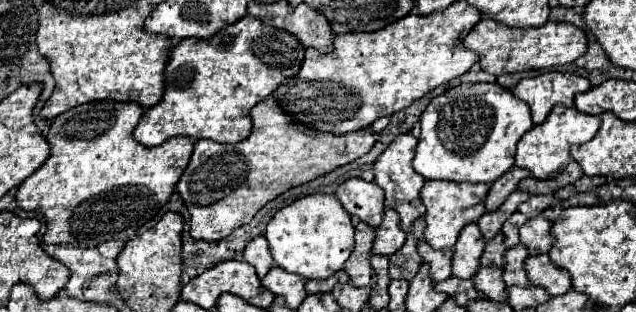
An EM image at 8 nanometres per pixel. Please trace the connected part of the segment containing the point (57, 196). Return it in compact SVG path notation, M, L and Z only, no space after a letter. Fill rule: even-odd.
M90 101L78 105L62 115L50 127L48 143L52 155L48 161L32 173L18 189L18 205L26 211L40 211L46 217L44 243L64 245L72 243L78 247L98 247L110 239L132 239L136 231L158 215L158 211L168 203L176 189L176 183L186 169L194 141L190 137L172 137L158 147L144 147L134 137L132 131L142 115L144 107L134 101Z

